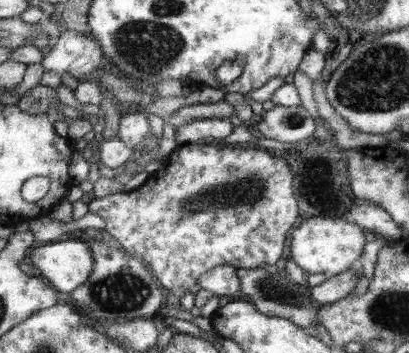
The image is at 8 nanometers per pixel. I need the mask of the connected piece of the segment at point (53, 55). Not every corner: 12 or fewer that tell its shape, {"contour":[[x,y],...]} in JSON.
{"contour":[[66,29],[41,60],[58,76],[90,78],[103,56],[91,34]]}

